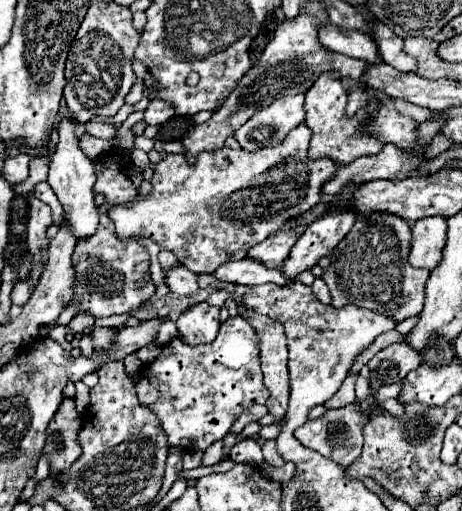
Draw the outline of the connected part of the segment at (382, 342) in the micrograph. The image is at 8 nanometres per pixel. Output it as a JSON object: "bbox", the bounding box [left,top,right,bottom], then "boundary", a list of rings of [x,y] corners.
{"bbox":[348,329,406,374],"boundary":[[[395,329],[388,330],[388,332],[384,332],[384,334],[380,334],[360,356],[356,356],[356,360],[354,360],[354,364],[350,366],[350,370],[348,370],[348,374],[358,374],[360,372],[360,368],[370,360],[370,358],[374,357],[382,348],[386,348],[393,343],[406,342],[406,336],[400,336]]]}

